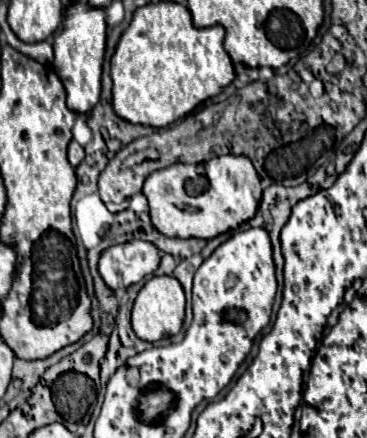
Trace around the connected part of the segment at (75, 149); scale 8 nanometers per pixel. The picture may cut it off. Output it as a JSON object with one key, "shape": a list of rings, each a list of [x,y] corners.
{"shape":[[[74,140],[68,146],[68,160],[70,160],[72,166],[78,166],[84,160],[84,148],[78,142],[74,142]]]}

